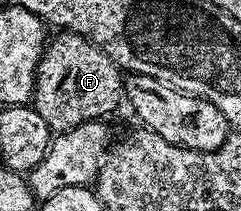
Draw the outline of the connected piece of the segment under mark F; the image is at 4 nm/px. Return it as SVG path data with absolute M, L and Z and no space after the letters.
M57 32L46 41L37 65L31 105L47 120L50 131L73 130L84 122L104 119L123 102L123 74L110 58L83 36Z

